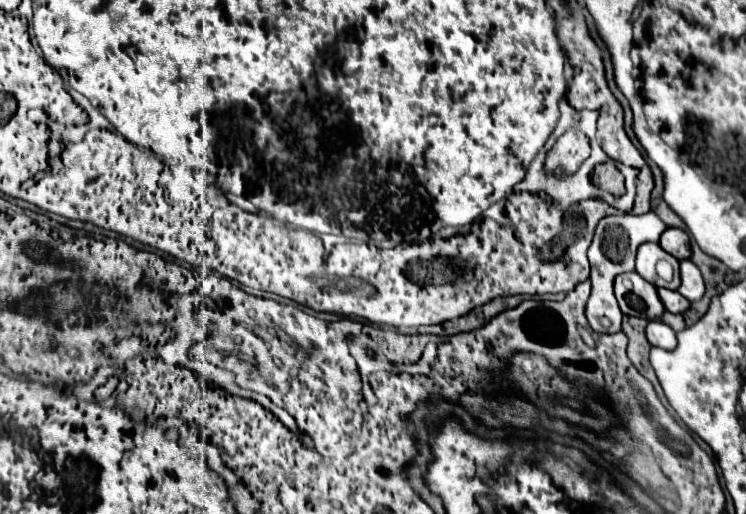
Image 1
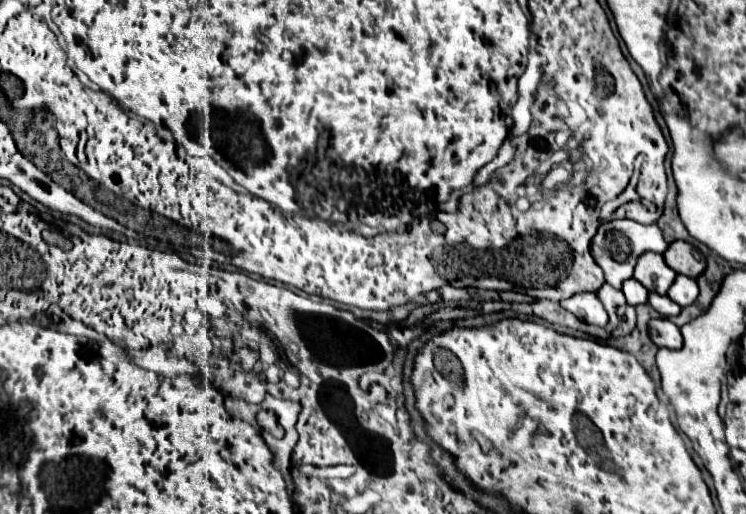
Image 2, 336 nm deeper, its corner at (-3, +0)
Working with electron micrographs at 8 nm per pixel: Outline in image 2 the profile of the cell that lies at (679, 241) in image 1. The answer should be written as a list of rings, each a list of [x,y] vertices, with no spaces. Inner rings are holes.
[[[675,241],[667,247],[667,251],[663,253],[665,257],[665,263],[675,271],[675,273],[681,273],[681,275],[687,275],[691,279],[697,279],[703,271],[705,271],[705,261],[697,261],[693,255],[691,255],[691,245],[685,243],[685,241]]]

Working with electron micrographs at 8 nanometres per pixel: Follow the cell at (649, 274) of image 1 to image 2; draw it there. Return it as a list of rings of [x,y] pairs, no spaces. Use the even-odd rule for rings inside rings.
[[[645,253],[637,261],[637,267],[635,267],[635,275],[633,277],[637,281],[641,281],[649,291],[655,291],[655,293],[665,295],[667,289],[671,287],[671,283],[675,281],[677,273],[665,263],[663,255]]]

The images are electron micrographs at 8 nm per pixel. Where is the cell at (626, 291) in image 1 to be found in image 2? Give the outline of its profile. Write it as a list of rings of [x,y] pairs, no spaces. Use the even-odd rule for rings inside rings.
[[[627,279],[627,281],[623,283],[623,293],[625,293],[625,297],[627,297],[627,301],[629,301],[631,305],[641,305],[641,303],[645,303],[647,297],[649,297],[649,291],[647,291],[637,279]]]

